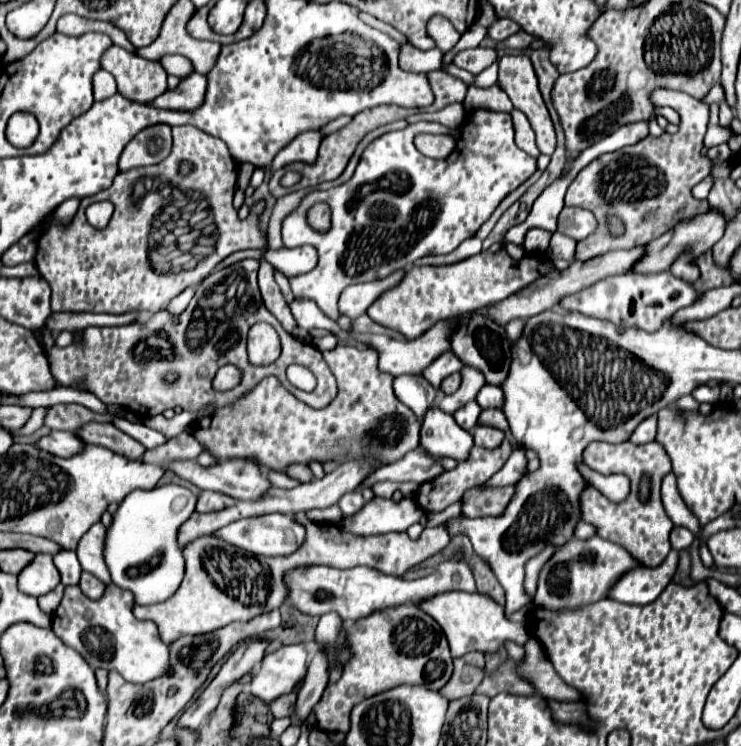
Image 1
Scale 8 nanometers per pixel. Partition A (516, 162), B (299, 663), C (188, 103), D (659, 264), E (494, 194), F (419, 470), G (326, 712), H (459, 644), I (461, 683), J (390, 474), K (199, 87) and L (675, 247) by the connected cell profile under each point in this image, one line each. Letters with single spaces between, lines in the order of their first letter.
A E
B
C K
D L
F J
G
H
I

